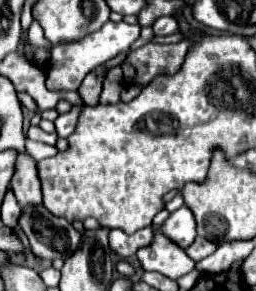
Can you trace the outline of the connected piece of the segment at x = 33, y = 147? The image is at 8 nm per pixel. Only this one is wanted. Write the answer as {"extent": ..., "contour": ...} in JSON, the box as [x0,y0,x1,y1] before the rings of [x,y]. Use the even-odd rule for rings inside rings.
{"extent":[25,139,57,161],"contour":[[[31,139],[25,141],[25,149],[27,149],[27,153],[29,153],[35,161],[53,157],[53,155],[57,153],[57,147],[51,147],[51,145],[45,145],[45,143],[37,143],[37,141],[31,141]]]}

